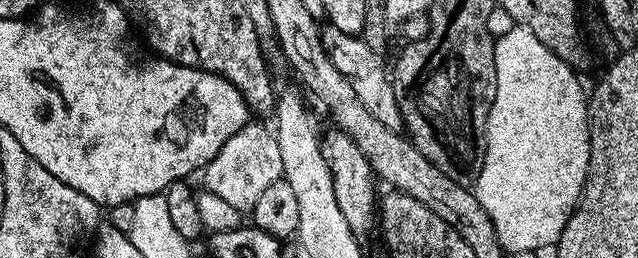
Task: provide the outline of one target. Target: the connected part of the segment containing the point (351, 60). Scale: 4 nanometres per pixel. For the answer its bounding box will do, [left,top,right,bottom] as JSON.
[320,26,404,132]

